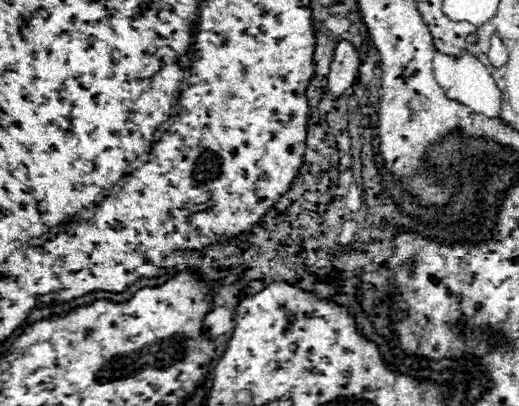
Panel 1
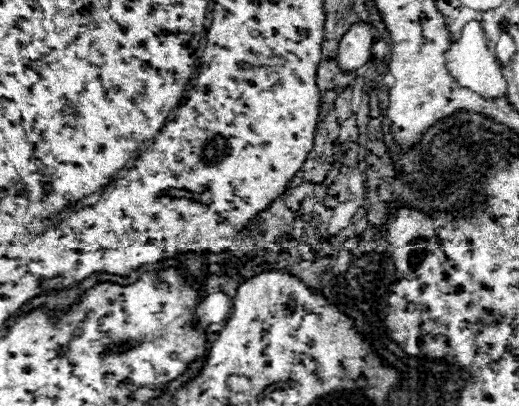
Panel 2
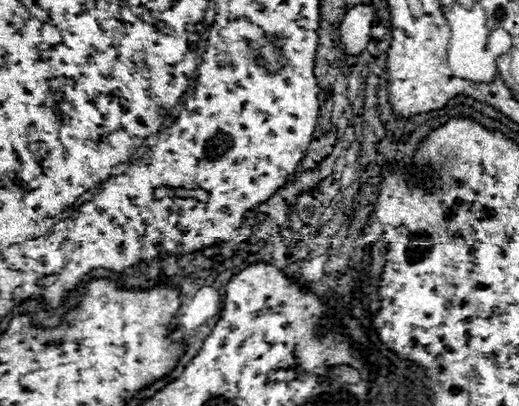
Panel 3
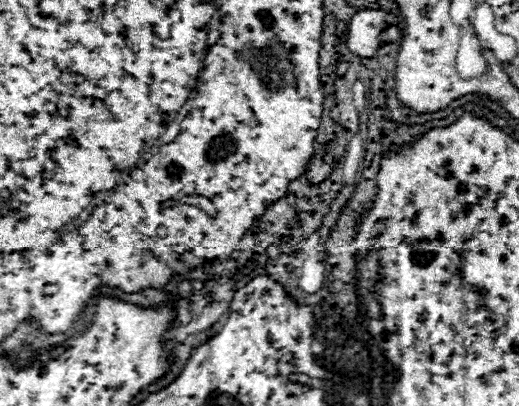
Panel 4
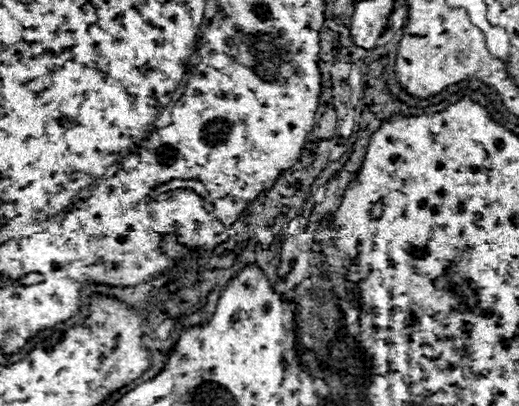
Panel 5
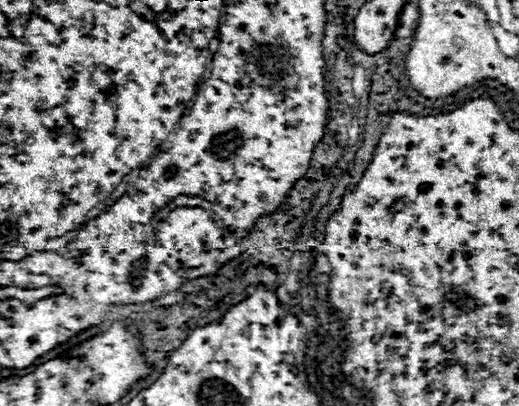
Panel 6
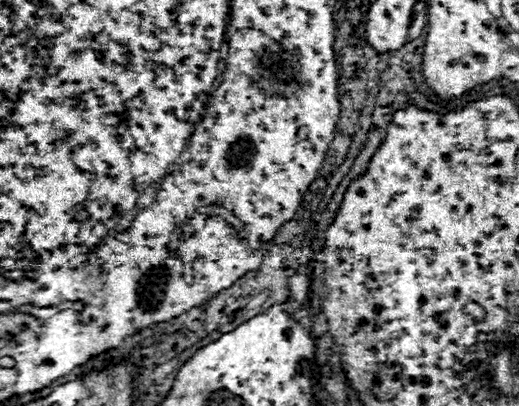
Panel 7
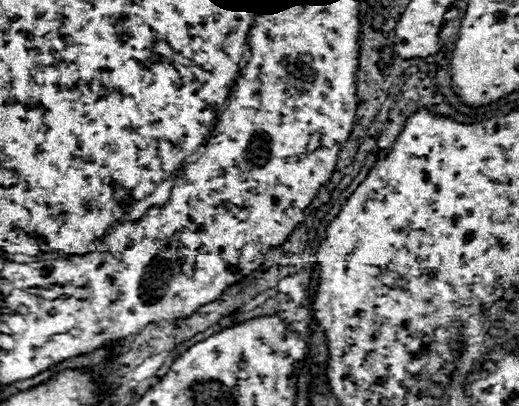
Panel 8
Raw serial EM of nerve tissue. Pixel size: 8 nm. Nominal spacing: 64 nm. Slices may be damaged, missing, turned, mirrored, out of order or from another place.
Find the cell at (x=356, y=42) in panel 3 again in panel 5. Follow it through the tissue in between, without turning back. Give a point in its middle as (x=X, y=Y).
(x=370, y=17)

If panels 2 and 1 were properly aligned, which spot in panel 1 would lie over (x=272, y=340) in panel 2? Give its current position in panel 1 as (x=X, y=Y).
(x=273, y=355)

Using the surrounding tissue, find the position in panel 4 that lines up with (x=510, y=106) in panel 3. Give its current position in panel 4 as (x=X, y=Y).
(x=515, y=112)

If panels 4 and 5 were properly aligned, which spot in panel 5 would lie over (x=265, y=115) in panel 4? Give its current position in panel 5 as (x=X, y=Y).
(x=259, y=103)

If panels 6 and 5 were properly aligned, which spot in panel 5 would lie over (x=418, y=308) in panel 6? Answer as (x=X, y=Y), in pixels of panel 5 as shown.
(x=406, y=303)

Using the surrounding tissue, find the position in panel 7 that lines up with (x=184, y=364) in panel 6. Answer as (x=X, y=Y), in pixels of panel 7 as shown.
(x=196, y=384)

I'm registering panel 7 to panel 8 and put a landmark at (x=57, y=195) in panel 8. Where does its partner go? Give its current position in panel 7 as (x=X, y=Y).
(x=47, y=212)

